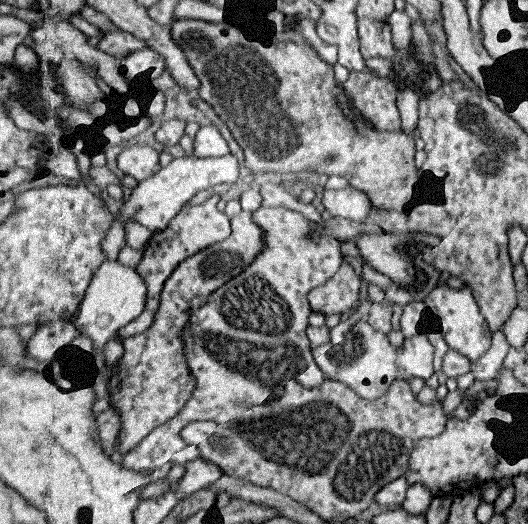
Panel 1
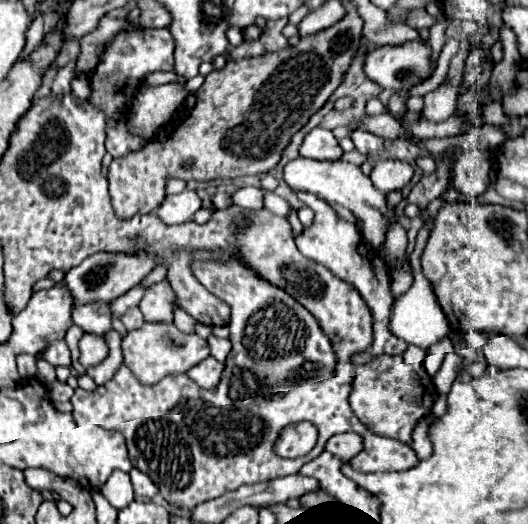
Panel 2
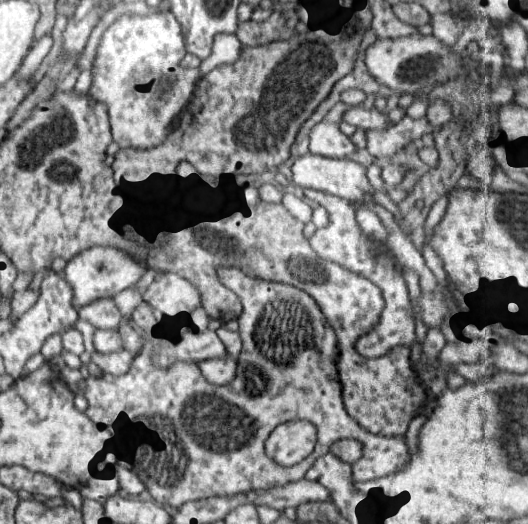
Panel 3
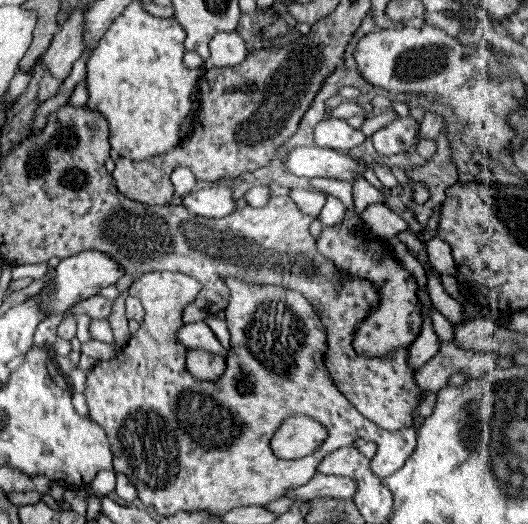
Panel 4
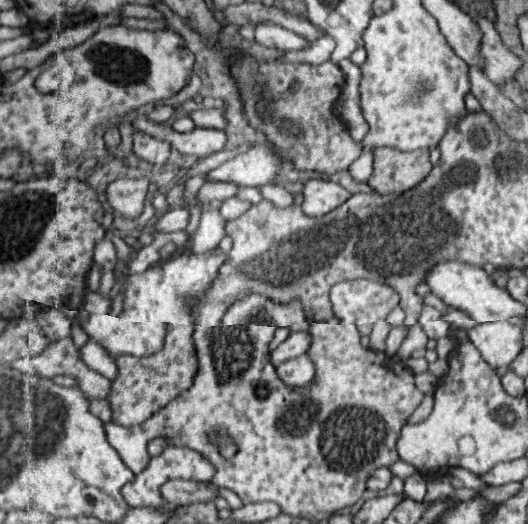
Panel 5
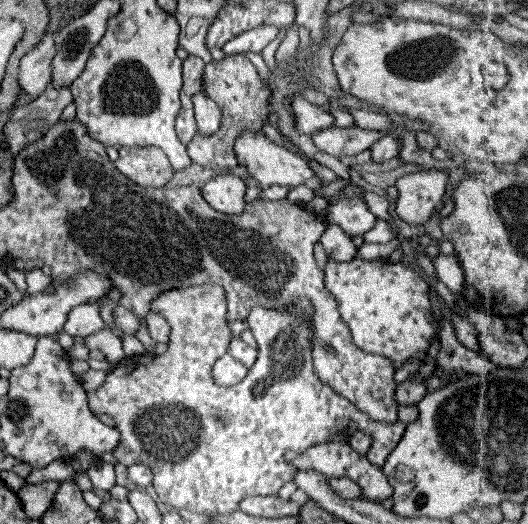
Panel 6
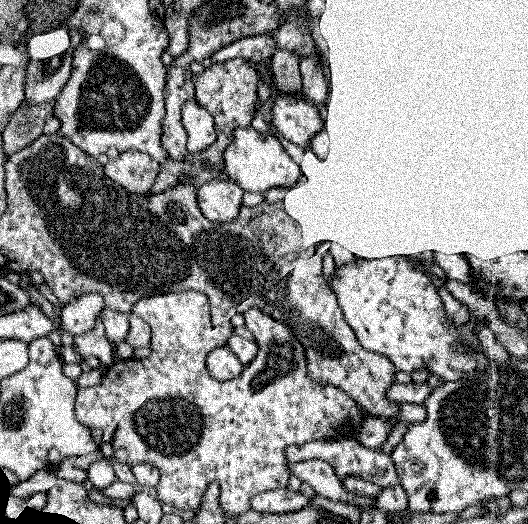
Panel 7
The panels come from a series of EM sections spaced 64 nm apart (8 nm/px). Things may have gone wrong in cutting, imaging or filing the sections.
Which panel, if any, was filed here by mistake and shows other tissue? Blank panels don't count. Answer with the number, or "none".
none

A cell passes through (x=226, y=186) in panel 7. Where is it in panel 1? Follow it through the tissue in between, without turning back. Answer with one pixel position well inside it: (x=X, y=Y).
(x=351, y=204)

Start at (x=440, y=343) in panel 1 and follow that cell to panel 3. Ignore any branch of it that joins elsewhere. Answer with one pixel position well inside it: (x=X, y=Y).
(x=88, y=330)

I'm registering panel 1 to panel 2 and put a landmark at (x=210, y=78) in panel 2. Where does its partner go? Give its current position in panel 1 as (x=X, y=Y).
(x=325, y=62)

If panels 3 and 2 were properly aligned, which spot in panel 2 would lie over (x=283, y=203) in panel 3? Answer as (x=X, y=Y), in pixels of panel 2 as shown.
(x=269, y=205)

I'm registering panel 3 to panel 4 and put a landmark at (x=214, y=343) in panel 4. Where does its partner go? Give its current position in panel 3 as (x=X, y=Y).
(x=227, y=352)

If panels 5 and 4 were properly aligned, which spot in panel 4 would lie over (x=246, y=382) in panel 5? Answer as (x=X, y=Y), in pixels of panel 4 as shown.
(x=260, y=380)

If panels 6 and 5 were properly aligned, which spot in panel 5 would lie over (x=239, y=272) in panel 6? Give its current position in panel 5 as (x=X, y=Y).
(x=311, y=273)

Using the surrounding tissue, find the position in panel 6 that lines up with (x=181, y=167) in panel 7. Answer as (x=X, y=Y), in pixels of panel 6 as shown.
(x=189, y=159)

